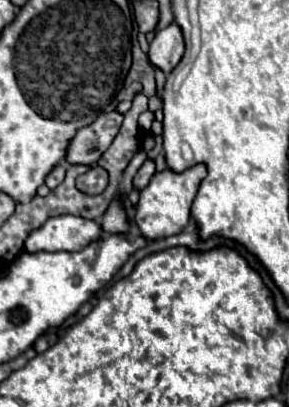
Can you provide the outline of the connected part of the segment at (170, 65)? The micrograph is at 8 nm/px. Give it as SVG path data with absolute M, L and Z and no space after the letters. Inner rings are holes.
M169 24L157 32L155 40L149 46L149 60L169 74L183 56L183 34L177 24Z

